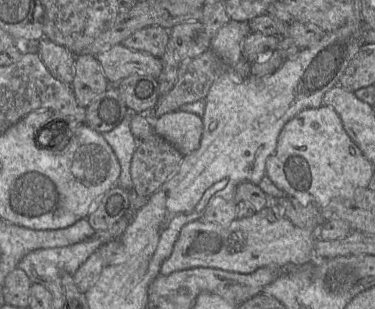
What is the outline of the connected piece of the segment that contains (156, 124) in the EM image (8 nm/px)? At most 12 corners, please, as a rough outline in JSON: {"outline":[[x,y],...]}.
{"outline":[[176,110],[151,123],[183,156],[200,146],[203,120]]}

